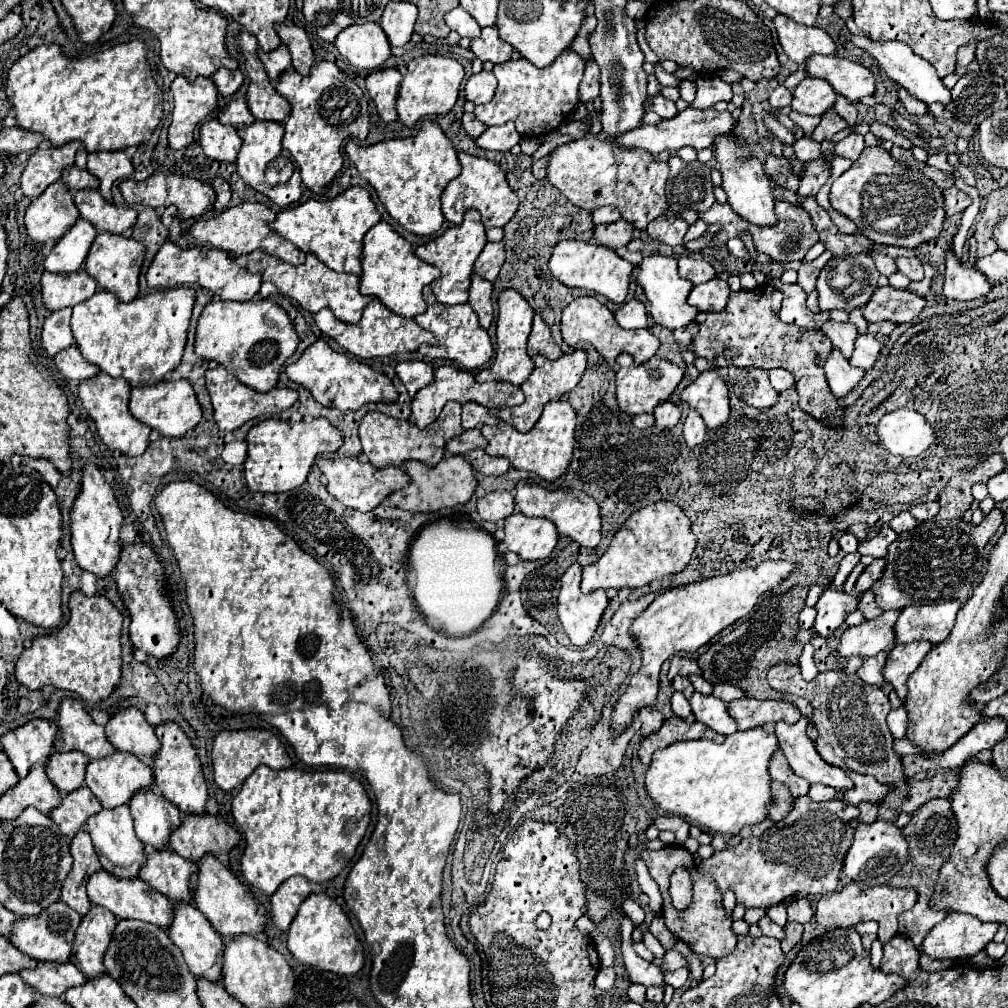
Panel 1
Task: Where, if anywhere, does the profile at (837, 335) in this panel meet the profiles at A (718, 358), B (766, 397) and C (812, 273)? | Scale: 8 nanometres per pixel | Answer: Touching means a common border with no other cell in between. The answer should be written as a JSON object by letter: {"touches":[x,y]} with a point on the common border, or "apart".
{"A":{"touches":[827,338]},"B":"apart","C":"apart"}

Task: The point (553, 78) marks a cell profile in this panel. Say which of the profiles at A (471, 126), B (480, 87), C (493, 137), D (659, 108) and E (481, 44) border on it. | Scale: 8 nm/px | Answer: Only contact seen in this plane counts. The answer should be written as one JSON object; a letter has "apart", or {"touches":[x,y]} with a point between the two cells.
{"A":{"touches":[480,120]},"B":{"touches":[494,90]},"C":{"touches":[504,123]},"D":"apart","E":{"touches":[502,62]}}

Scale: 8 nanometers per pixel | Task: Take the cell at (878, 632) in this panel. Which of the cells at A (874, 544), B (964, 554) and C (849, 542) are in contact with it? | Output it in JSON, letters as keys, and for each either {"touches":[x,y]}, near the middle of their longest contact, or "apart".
{"A":"apart","B":{"touches":[892,609]},"C":"apart"}

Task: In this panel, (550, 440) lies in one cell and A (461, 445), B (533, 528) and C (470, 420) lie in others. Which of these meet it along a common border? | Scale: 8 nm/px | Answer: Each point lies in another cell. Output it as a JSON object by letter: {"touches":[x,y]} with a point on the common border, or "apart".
{"A":{"touches":[484,437]},"B":"apart","C":{"touches":[490,425]}}

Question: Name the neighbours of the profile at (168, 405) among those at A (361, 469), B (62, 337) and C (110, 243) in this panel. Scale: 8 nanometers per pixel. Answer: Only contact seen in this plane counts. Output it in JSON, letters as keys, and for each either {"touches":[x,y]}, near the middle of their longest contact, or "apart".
{"A":"apart","B":"apart","C":"apart"}

